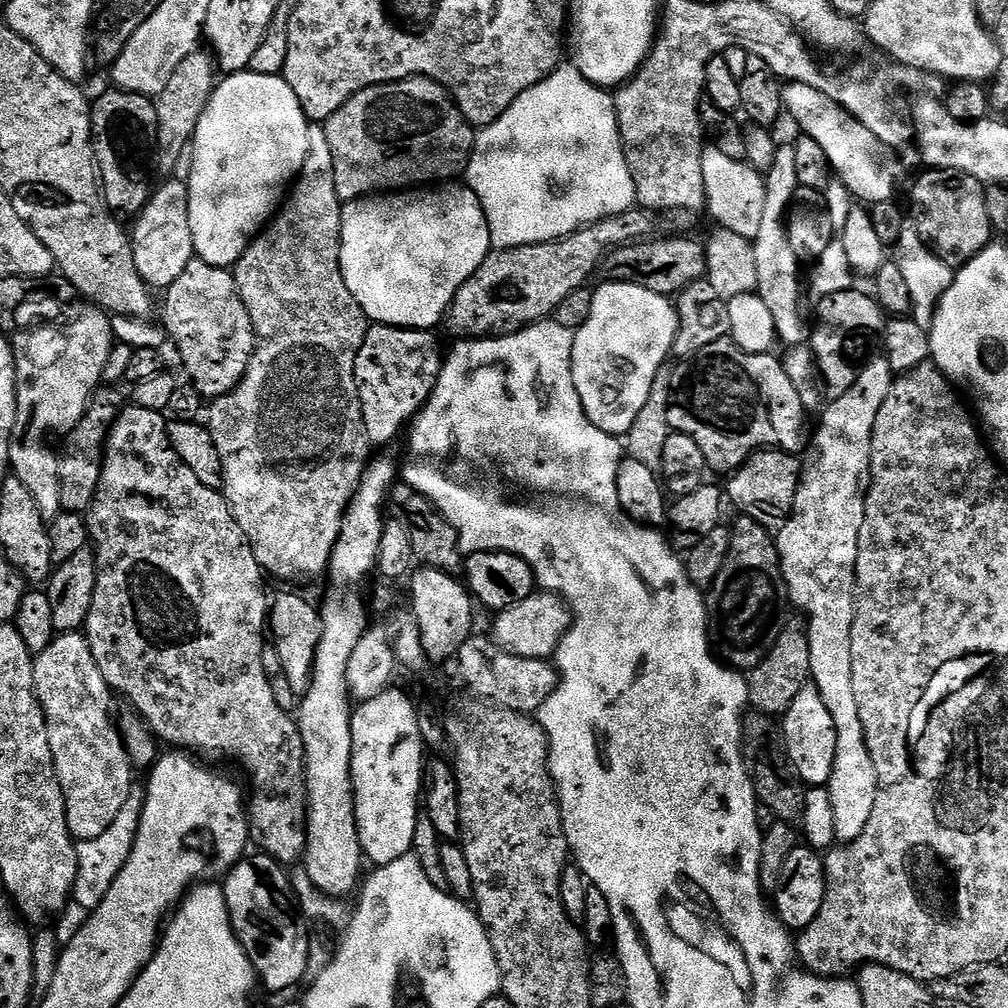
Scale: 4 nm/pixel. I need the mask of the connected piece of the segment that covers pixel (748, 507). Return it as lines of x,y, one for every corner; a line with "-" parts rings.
779,450
753,452
741,468
736,469
727,477
727,503
733,504
739,515
754,518
754,522
758,522
758,526
775,534
780,531
782,526
786,526
786,522
792,517
792,507
800,485
801,471
801,461
791,452

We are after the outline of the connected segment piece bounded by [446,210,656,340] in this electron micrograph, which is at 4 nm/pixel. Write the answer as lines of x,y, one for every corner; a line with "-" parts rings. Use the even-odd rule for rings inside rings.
629,210
621,216
611,216
593,224
587,224
576,232
571,232
561,240
551,240
545,244
523,244
517,248
501,248
488,253
488,256
474,270
472,277
465,282
454,294
452,305
448,307
446,325
456,338
469,340
490,340
498,336
509,336
520,332
532,324
539,324
555,313
558,306
562,306
565,298
570,298
574,290
585,287
592,275
597,275
598,269
603,265
605,256
609,252
625,247
629,244
644,242
655,230
653,217
644,210

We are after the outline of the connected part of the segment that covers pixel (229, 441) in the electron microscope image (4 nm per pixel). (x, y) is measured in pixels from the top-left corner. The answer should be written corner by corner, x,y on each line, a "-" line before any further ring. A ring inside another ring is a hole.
309,123
306,134
306,162
302,166
276,215
268,221
260,235
249,244
248,249
240,255
240,261
234,265
234,275
238,294
246,306
256,331
256,349
248,363
246,374
240,385
230,394
219,396
206,408
206,427
214,438
214,446
218,446
218,458
222,458
224,471
224,501
234,514
234,522
242,526
242,534
250,542
254,550
254,558
258,558
261,568
269,577
277,576
280,580
292,580
295,576
321,576
328,571
328,560
336,540
340,537
340,527
344,521
344,511
348,508
356,487
360,485
362,474
370,463
370,445
366,438
366,426
362,418
360,395
356,389
356,359
358,350
362,350
362,342
366,338
370,321
368,315
354,302
354,294
346,290
346,278
342,278
340,269
340,235
342,234
342,218
340,209
342,201
334,190
334,158
330,154
330,142
326,142
326,134
319,123

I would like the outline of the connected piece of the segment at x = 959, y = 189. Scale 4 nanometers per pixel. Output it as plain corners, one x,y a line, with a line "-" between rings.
928,168
924,170
924,173
917,178
912,184
912,212
910,208
910,224
915,228
916,233
922,238
922,242
928,247
931,252
934,253
942,261
943,264
948,265
953,270
959,270
964,265
970,263
976,255
989,244
993,243
994,233
992,231
992,223
990,222
990,214
986,214
986,194
984,193
986,184
985,181
974,178
970,174
965,172
959,172
958,170
950,170
949,168

